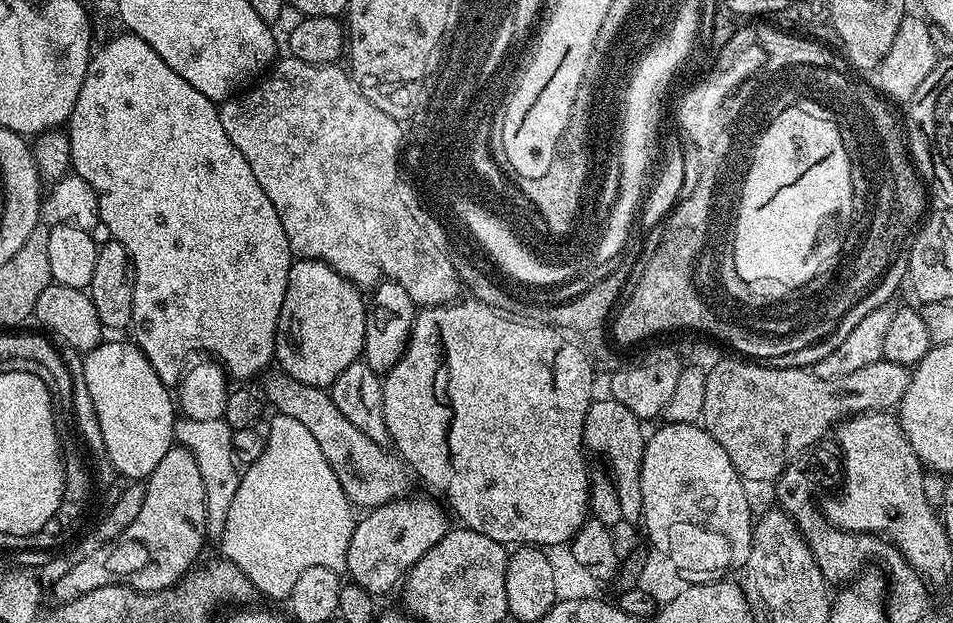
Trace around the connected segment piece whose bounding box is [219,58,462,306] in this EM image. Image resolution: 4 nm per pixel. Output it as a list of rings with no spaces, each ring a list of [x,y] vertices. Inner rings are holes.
[[[295,58],[287,59],[277,59],[271,71],[259,81],[261,84],[257,88],[249,87],[243,94],[233,95],[219,105],[219,110],[222,130],[226,130],[226,138],[230,138],[234,146],[238,146],[242,158],[250,162],[250,170],[254,170],[254,178],[258,178],[258,186],[262,186],[262,190],[266,190],[266,198],[274,202],[274,210],[278,210],[278,218],[282,218],[282,230],[286,230],[286,238],[290,242],[293,257],[302,260],[324,260],[334,270],[338,270],[338,274],[342,274],[361,290],[371,289],[381,280],[386,279],[398,282],[398,286],[404,287],[406,294],[410,294],[410,298],[417,306],[453,303],[462,292],[459,276],[452,265],[453,253],[448,253],[448,244],[444,241],[444,232],[440,229],[439,222],[434,217],[428,216],[427,210],[420,205],[415,190],[404,181],[404,176],[400,173],[402,145],[406,140],[406,137],[404,138],[400,133],[401,121],[395,120],[390,114],[382,114],[378,106],[371,104],[356,87],[351,75],[345,69],[344,72],[340,69],[339,63],[311,64]]]

